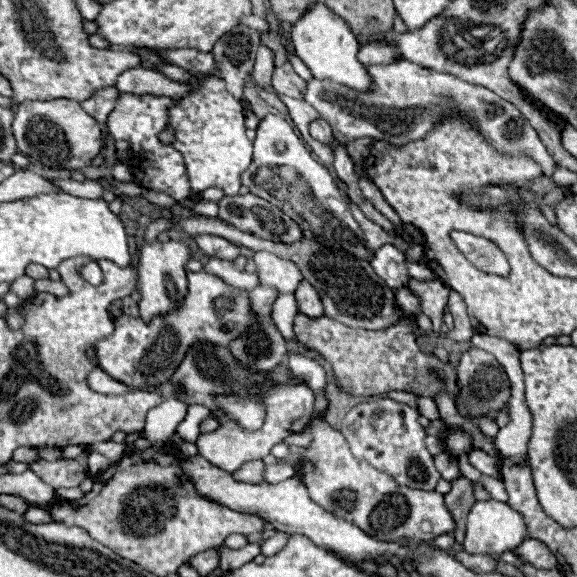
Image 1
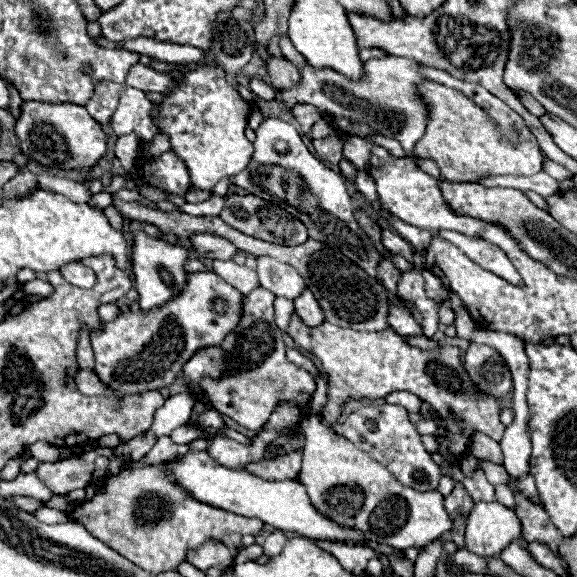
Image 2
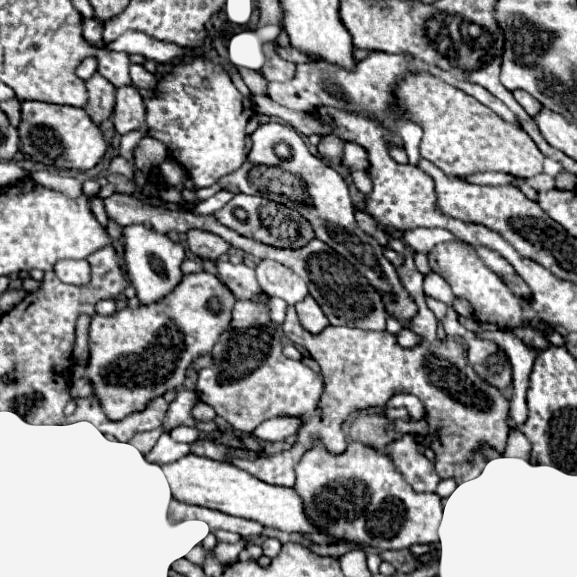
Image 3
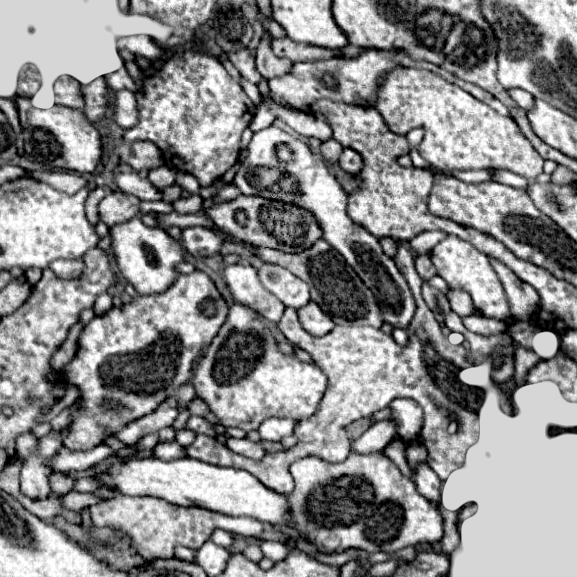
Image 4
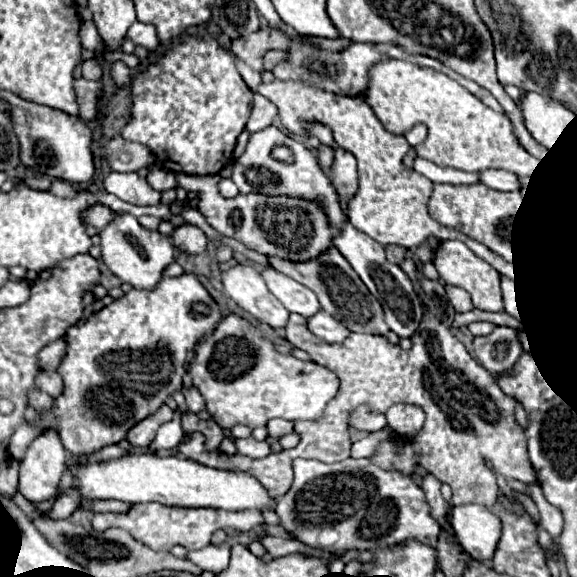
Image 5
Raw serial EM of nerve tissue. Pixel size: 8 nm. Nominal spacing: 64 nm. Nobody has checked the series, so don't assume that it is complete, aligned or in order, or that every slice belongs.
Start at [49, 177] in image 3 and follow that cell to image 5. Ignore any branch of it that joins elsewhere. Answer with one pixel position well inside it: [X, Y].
[60, 188]

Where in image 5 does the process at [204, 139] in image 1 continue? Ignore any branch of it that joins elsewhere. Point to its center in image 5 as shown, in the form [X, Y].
[190, 104]

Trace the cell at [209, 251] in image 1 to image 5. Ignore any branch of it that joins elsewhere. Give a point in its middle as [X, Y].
[188, 238]

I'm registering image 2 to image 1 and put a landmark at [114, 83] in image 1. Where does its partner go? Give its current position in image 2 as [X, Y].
[118, 82]

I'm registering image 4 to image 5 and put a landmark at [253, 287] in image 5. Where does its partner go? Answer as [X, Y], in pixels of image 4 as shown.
[255, 286]

